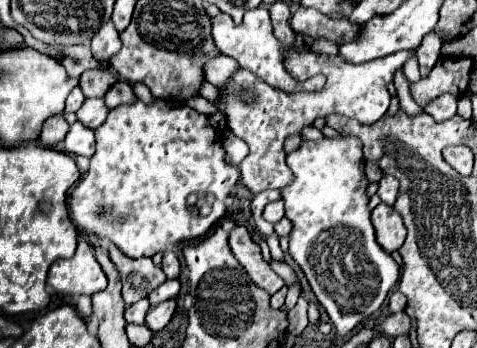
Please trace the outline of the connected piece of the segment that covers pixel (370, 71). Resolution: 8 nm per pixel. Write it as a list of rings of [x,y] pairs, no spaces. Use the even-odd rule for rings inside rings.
[[[417,48],[407,52],[395,52],[391,56],[369,60],[363,64],[347,64],[339,56],[319,56],[311,50],[307,52],[291,52],[287,56],[287,70],[297,80],[307,80],[315,74],[325,74],[327,84],[319,92],[301,92],[301,94],[287,94],[279,92],[277,88],[271,88],[263,84],[255,74],[241,68],[237,76],[233,76],[231,84],[221,90],[219,108],[229,120],[229,128],[235,136],[247,142],[249,154],[239,164],[241,180],[251,192],[263,192],[271,188],[285,188],[293,182],[293,174],[289,174],[289,166],[285,162],[283,142],[293,136],[301,134],[305,126],[311,126],[315,118],[327,118],[335,112],[355,118],[361,124],[375,124],[389,108],[391,96],[387,92],[387,86],[395,80],[395,72],[403,70],[405,62],[417,54]]]

